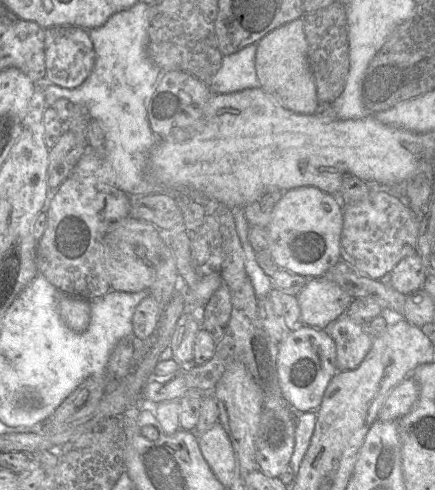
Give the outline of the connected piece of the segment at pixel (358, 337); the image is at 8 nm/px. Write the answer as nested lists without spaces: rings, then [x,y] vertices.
[[[342,315],[324,329],[336,347],[338,371],[357,368],[371,349],[373,338],[367,331],[367,324],[360,324]]]

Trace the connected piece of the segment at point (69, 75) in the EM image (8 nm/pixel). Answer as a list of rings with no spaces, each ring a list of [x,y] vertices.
[[[57,26],[45,29],[46,82],[67,89],[82,85],[95,64],[95,51],[89,32],[78,26]]]

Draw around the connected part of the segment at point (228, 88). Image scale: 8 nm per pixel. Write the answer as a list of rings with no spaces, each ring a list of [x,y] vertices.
[[[258,42],[240,51],[223,56],[222,66],[208,84],[213,94],[225,94],[260,88],[255,68]]]

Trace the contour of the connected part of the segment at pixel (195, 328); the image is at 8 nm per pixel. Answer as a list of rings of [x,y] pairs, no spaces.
[[[182,314],[175,326],[174,333],[170,340],[172,359],[182,368],[193,365],[193,348],[195,337],[201,329],[195,316]]]

